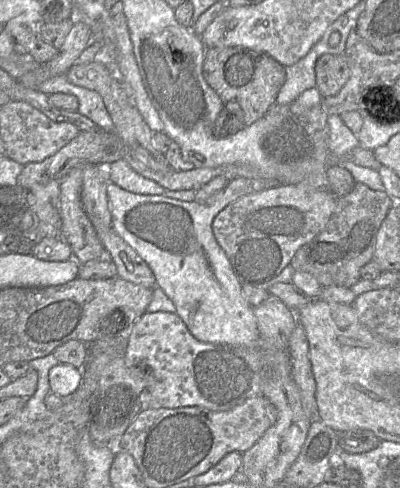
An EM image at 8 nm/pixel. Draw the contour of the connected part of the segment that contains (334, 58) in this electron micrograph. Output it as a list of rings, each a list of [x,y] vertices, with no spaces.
[[[323,54],[315,64],[316,86],[322,98],[336,95],[350,77],[347,58],[344,55]]]

